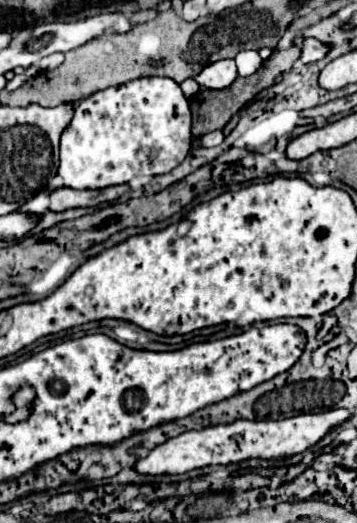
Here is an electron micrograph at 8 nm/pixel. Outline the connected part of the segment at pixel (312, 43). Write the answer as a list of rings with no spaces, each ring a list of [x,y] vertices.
[[[305,38],[303,46],[301,46],[301,62],[309,64],[309,62],[317,62],[325,56],[325,52],[329,52],[329,46],[319,42],[317,38]]]

